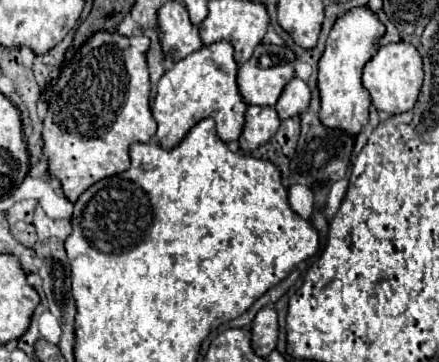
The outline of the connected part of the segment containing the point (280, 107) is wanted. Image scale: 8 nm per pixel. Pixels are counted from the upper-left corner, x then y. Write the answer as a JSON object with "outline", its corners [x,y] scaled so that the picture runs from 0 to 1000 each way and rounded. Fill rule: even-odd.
{"outline":[[[663,215],[645,243],[645,254],[626,287],[626,304],[640,331],[654,331],[654,326],[667,326],[667,320],[695,309],[704,276],[708,276],[708,254],[704,254],[699,232],[681,215]]]}

